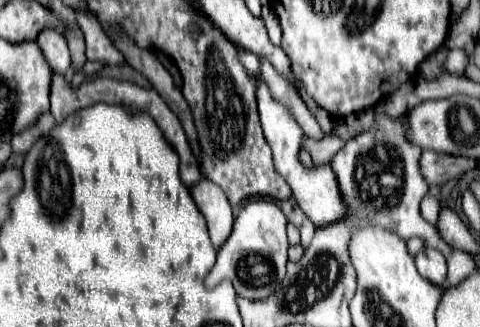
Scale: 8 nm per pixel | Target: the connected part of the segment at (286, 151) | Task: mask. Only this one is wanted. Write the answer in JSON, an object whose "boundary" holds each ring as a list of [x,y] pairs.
{"boundary":[[[260,79],[260,89],[258,89],[258,109],[260,109],[260,119],[262,119],[262,129],[264,129],[266,141],[272,147],[272,153],[274,153],[276,169],[286,179],[286,183],[290,185],[292,197],[298,201],[302,211],[316,225],[326,225],[326,223],[342,219],[344,217],[344,203],[342,203],[342,197],[340,197],[340,191],[338,191],[334,171],[330,169],[330,165],[316,165],[314,169],[306,169],[298,161],[298,149],[300,149],[304,133],[298,127],[298,123],[294,121],[294,117],[288,113],[288,109],[282,107],[280,103],[272,101],[270,91],[268,91],[268,87],[262,79]]]}

